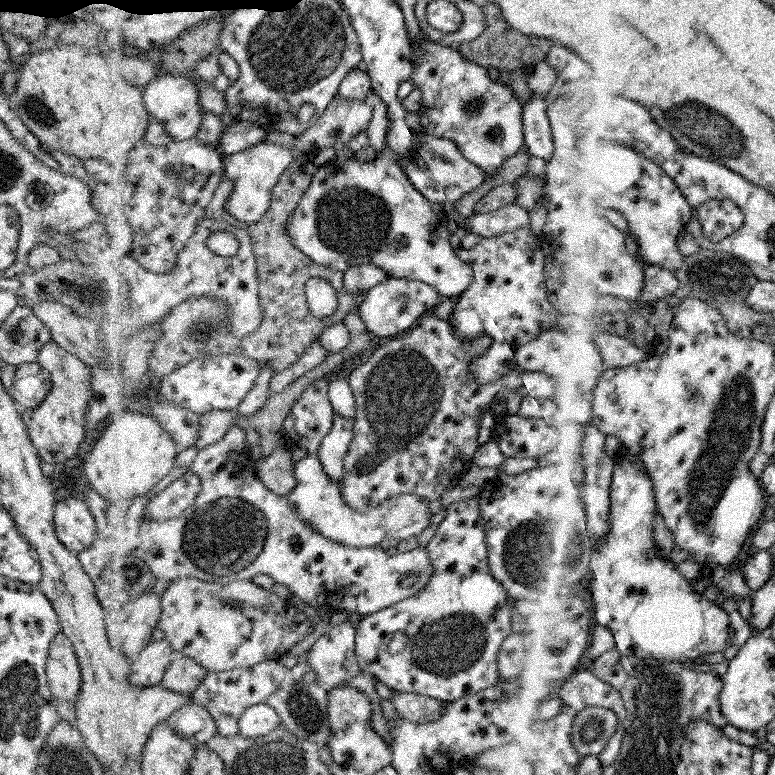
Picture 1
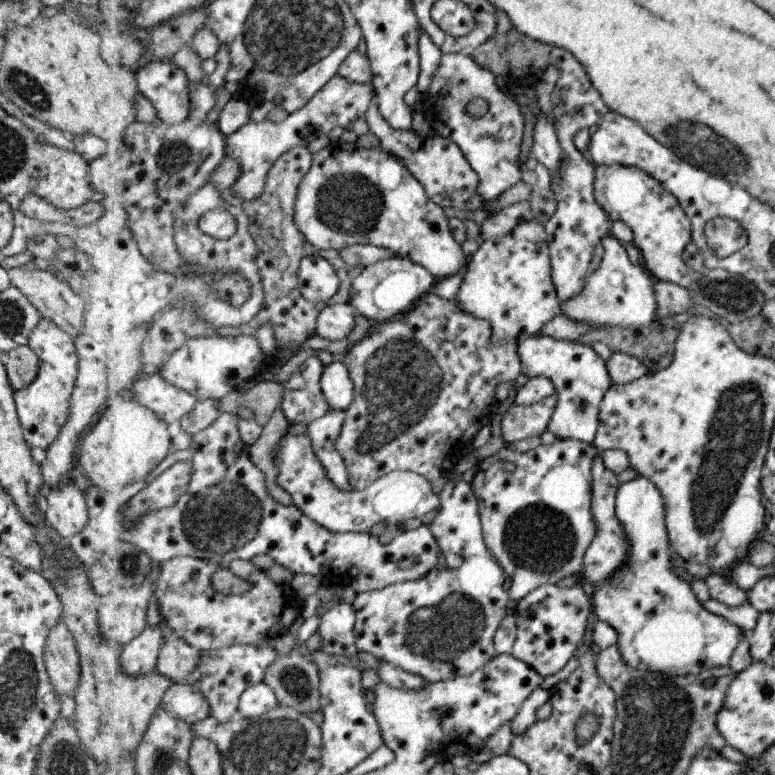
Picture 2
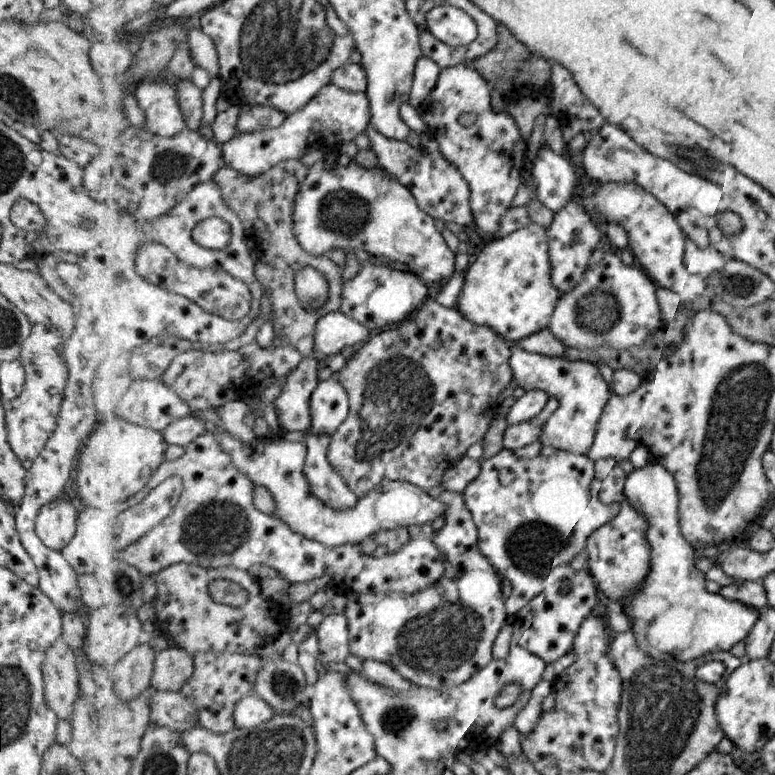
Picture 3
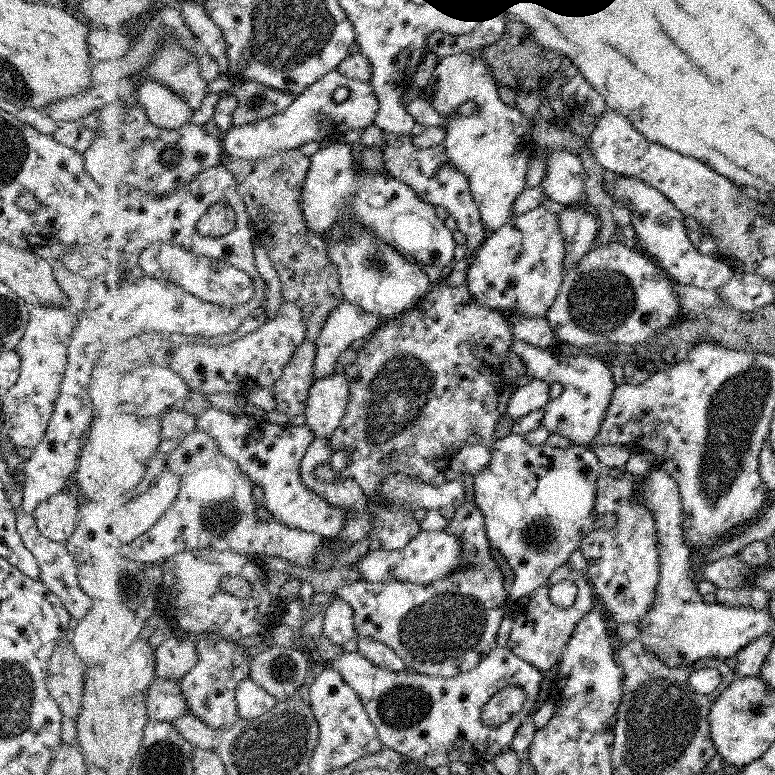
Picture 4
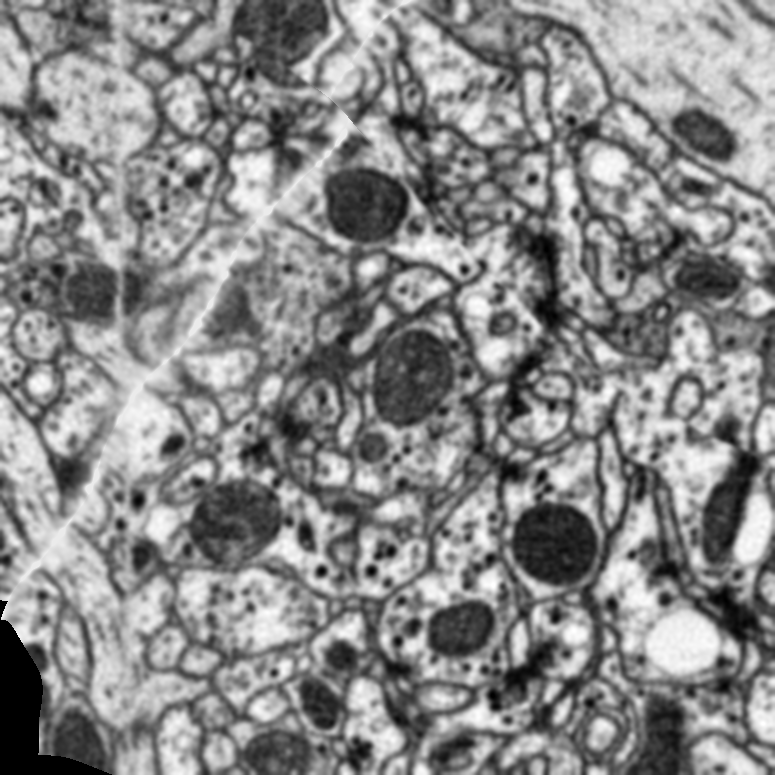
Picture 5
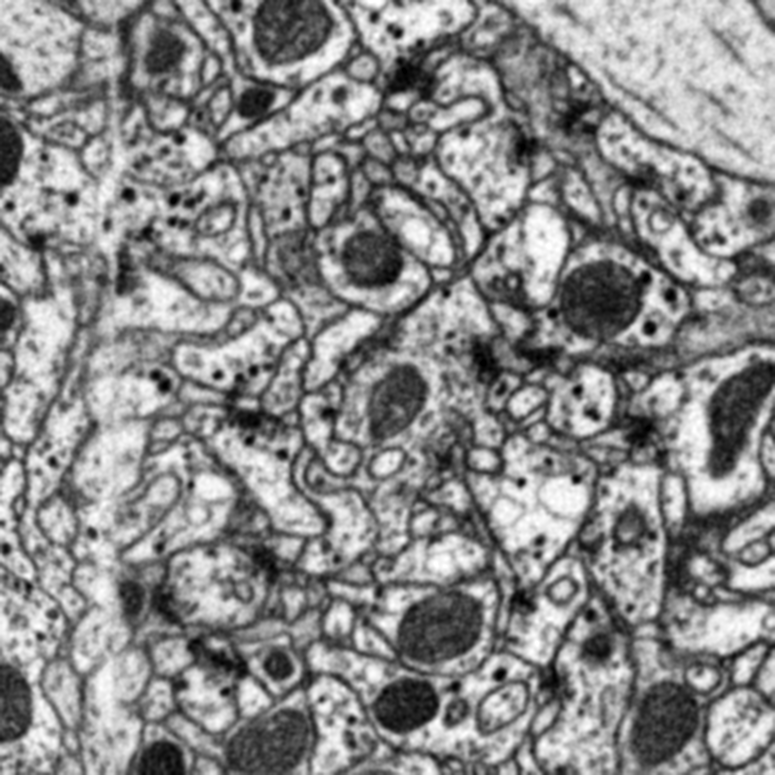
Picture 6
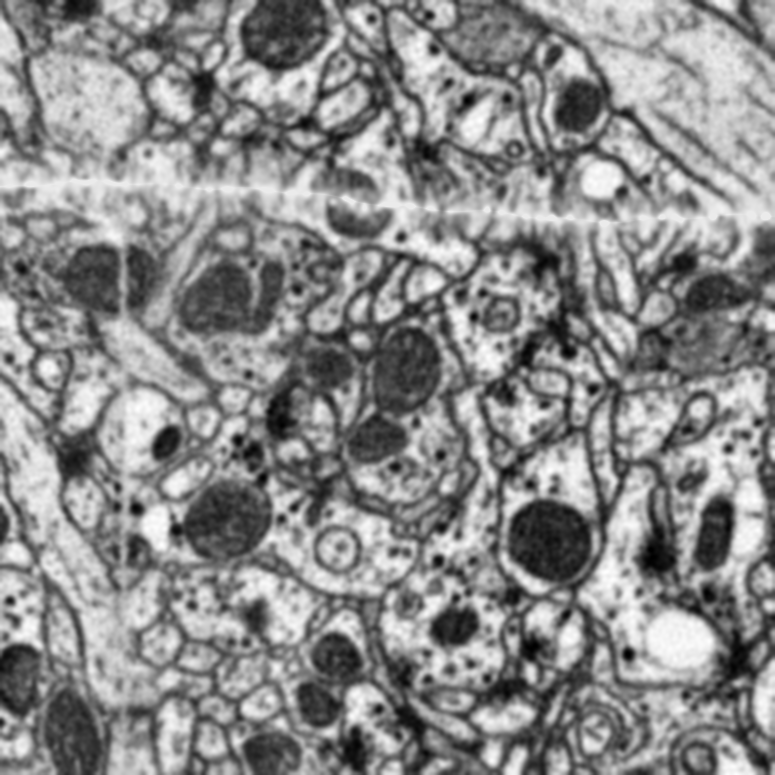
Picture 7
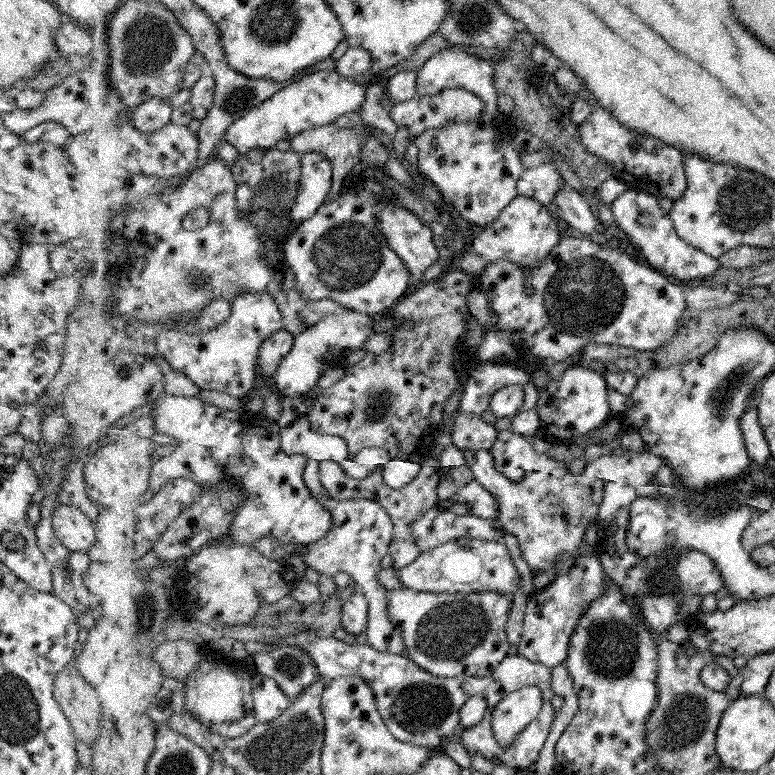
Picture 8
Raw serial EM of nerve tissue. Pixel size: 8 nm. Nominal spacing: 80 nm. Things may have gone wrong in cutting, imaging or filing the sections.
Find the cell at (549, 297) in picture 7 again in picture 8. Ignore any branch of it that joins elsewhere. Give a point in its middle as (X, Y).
(527, 233)

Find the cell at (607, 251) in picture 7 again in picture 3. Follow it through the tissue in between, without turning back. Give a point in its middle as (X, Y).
(617, 305)

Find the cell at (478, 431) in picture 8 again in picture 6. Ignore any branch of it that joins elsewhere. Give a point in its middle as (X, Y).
(416, 394)

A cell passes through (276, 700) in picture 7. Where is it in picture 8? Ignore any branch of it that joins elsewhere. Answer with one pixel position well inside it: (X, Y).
(270, 703)

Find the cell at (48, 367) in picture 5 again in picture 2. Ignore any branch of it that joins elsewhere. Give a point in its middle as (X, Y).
(21, 368)

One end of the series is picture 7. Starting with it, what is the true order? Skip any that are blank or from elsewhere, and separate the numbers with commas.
7, 5, 1, 2, 3, 4, 6, 8

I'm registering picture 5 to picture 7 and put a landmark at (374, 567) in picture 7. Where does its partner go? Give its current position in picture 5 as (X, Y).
(379, 570)

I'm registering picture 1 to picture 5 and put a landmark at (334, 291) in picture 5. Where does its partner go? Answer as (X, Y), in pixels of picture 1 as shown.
(322, 306)

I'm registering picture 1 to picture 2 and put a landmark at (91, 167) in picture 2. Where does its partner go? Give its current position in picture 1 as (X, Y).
(94, 185)

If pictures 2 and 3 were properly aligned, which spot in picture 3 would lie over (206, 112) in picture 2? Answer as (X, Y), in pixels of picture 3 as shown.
(202, 123)

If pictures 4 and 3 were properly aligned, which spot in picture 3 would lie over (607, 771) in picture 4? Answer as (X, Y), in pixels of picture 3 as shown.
(611, 760)

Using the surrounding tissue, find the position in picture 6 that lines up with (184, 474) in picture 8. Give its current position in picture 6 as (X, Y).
(169, 471)

